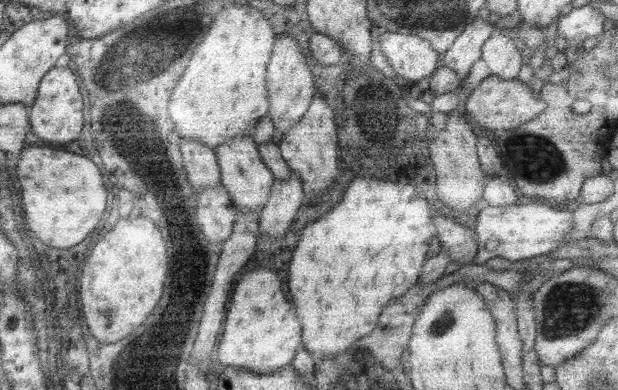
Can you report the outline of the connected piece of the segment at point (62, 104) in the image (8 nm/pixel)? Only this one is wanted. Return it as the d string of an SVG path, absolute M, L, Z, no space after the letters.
M49 69L39 82L35 99L28 108L28 122L30 123L30 132L49 143L67 143L77 139L79 129L83 125L83 115L81 115L81 91L79 83L75 81L77 77L67 71L67 69Z

